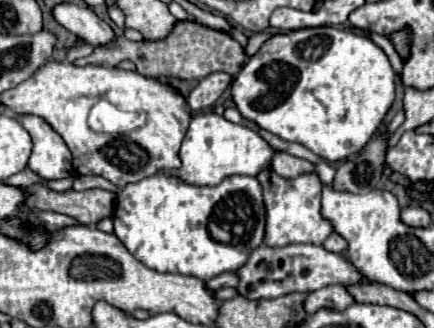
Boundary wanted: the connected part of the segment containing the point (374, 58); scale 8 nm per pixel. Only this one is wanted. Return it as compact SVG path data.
M338 26L300 28L270 36L262 48L244 62L230 84L230 92L244 120L254 122L286 142L300 142L328 162L338 162L358 154L380 128L394 100L394 70L384 50L364 34L354 34Z

